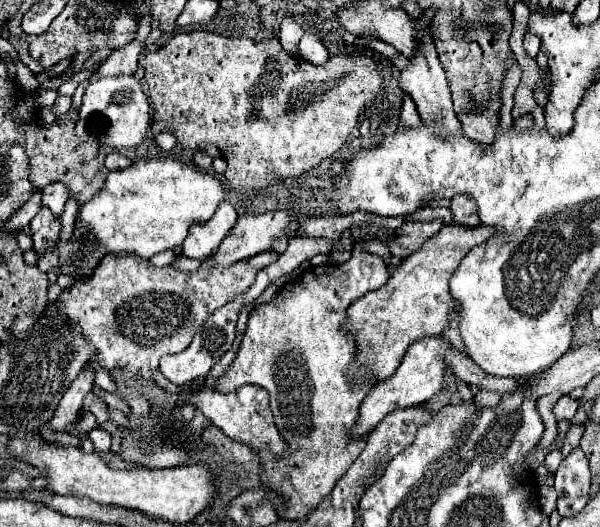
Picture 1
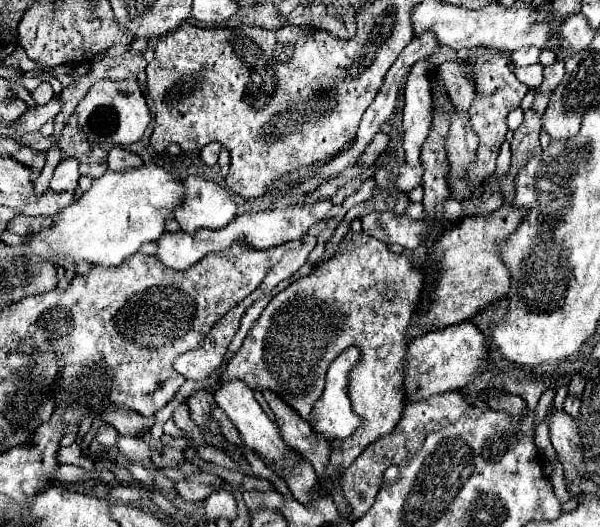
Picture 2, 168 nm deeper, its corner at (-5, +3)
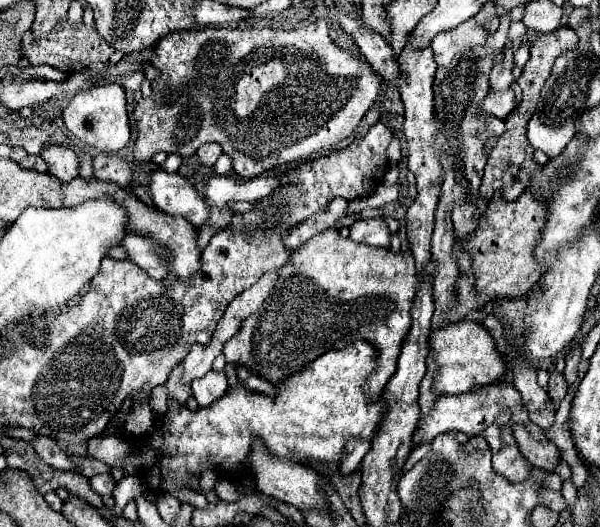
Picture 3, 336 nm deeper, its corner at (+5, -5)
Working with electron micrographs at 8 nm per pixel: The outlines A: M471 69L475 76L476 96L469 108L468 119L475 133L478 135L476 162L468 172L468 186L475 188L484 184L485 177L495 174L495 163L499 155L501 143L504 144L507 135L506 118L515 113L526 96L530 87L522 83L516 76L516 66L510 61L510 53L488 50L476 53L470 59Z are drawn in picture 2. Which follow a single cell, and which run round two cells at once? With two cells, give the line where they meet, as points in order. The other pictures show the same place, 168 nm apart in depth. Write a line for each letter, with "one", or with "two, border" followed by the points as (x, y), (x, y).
A: one

